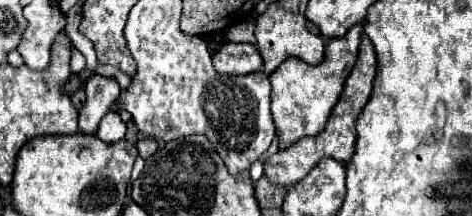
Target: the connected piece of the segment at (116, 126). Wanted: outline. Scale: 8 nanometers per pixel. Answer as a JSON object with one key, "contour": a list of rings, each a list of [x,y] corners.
{"contour":[[[109,112],[99,122],[97,138],[101,138],[103,142],[119,142],[125,138],[125,132],[127,132],[127,126],[121,120],[121,116],[117,112]]]}

